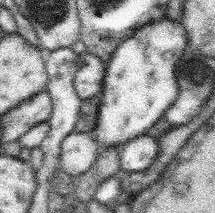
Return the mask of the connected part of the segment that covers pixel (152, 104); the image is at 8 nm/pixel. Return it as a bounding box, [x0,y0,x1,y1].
[95,18,190,147]

